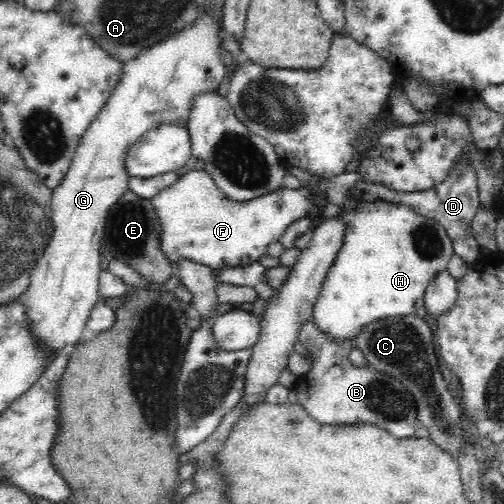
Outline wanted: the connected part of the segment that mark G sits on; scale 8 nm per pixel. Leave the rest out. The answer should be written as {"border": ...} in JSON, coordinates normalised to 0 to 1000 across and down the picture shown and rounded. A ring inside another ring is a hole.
{"border":[[[401,8],[397,12],[397,24],[393,24],[393,36],[353,63],[345,63],[337,71],[331,71],[329,79],[319,79],[313,87],[300,91],[298,95],[288,95],[266,119],[258,119],[244,129],[242,151],[236,153],[234,167],[226,171],[226,179],[218,181],[214,198],[210,206],[202,212],[202,218],[194,222],[187,238],[179,244],[179,250],[171,256],[165,272],[159,276],[155,298],[151,298],[151,310],[143,317],[139,337],[131,341],[123,365],[107,377],[101,395],[101,437],[105,460],[83,500],[83,508],[75,510],[71,528],[60,546],[60,565],[54,579],[48,583],[50,607],[54,607],[54,629],[62,645],[63,667],[77,679],[79,687],[85,687],[93,698],[115,698],[123,687],[131,683],[147,683],[155,675],[161,675],[161,659],[171,647],[175,629],[183,615],[183,607],[198,595],[196,589],[196,544],[202,538],[198,532],[198,504],[204,494],[204,464],[208,460],[208,442],[212,440],[212,431],[218,419],[218,411],[226,409],[228,401],[234,401],[234,393],[242,389],[246,381],[254,379],[254,341],[250,339],[246,317],[250,315],[250,304],[262,292],[262,286],[270,282],[280,270],[290,266],[290,260],[302,258],[319,246],[345,246],[371,256],[371,246],[375,244],[375,234],[381,222],[383,198],[391,194],[393,188],[401,185],[433,185],[433,173],[437,163],[444,159],[444,141],[452,131],[444,129],[442,113],[450,103],[444,91],[444,63],[440,58],[438,36],[427,36],[415,20],[419,18],[419,8]]]}

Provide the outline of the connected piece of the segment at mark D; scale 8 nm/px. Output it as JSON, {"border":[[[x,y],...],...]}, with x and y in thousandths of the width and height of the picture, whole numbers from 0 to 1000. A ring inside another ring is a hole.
{"border":[[[925,312],[913,313],[915,317],[899,329],[891,353],[885,353],[877,365],[865,365],[861,373],[841,381],[825,381],[821,385],[784,381],[750,365],[732,365],[716,357],[692,379],[692,385],[718,387],[726,399],[788,399],[794,405],[813,409],[821,421],[837,427],[837,431],[845,431],[845,435],[869,438],[897,474],[903,502],[915,508],[927,522],[938,524],[950,514],[954,496],[937,460],[940,429],[944,429],[944,421],[956,409],[952,371],[948,371],[948,347],[944,347],[940,331],[933,327],[933,319]]]}

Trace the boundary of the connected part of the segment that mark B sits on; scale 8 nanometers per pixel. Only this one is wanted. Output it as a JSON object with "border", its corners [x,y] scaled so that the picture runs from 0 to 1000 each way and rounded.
{"border":[[[611,633],[593,659],[593,679],[621,702],[619,726],[583,762],[591,800],[633,841],[734,841],[766,853],[788,871],[821,867],[831,845],[823,790],[788,752],[720,722],[706,726],[690,710],[704,677],[659,677]]]}

